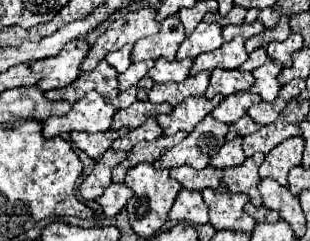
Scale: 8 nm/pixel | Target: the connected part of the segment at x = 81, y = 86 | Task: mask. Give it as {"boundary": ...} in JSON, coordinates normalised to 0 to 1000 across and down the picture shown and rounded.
{"boundary":[[[332,249],[306,290],[294,299],[261,299],[242,340],[229,340],[210,365],[158,373],[145,398],[158,415],[216,415],[242,432],[255,407],[268,407],[287,373],[313,373],[345,407],[371,407],[384,390],[384,340],[377,340],[377,299]]]}

